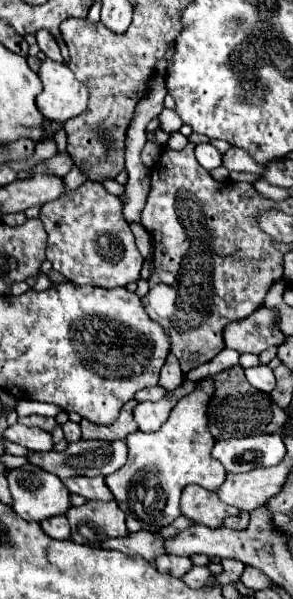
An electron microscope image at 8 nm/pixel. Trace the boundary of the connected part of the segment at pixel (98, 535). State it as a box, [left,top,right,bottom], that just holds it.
[67,501,129,547]

